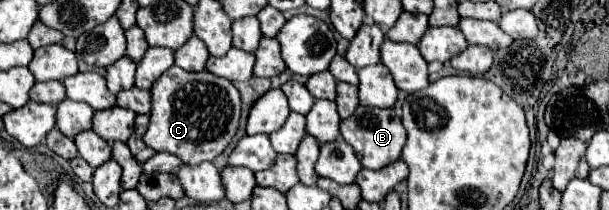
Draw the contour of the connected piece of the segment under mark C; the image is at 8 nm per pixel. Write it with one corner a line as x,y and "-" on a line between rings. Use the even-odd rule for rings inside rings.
170,66
150,88
150,122
148,130
142,136
146,146
150,146
156,152
170,152
178,156
186,164
198,164
198,162
212,162
232,140
238,128
240,118
240,92
234,88
234,84
226,78
218,78
206,70
202,72
186,72
178,66

